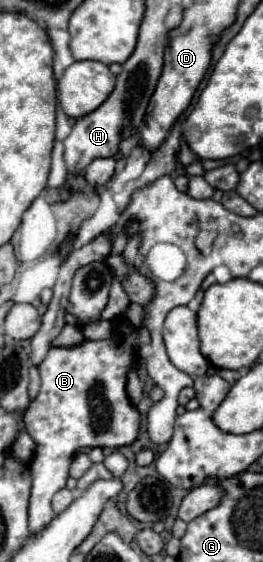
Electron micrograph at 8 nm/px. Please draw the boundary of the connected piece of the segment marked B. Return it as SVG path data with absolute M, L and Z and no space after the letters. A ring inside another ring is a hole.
M122 321L114 325L114 337L110 341L84 341L76 347L50 347L46 359L38 365L40 371L40 391L36 399L24 413L24 427L30 437L36 441L36 453L30 461L30 475L32 475L32 495L30 495L30 531L38 533L48 525L54 517L50 507L50 499L62 487L66 487L68 467L78 451L90 451L92 447L124 447L134 443L140 431L140 413L130 405L126 395L126 373L134 363L134 357L142 345L150 343L150 335L146 329L132 329Z

